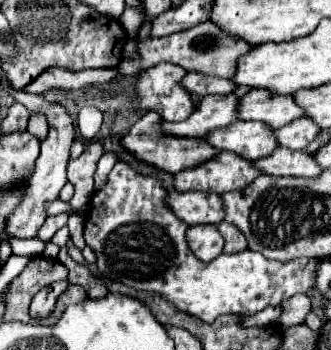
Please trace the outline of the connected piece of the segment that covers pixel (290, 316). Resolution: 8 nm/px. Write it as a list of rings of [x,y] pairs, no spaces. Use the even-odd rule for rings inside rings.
[[[296,294],[296,296],[288,298],[286,302],[282,302],[282,316],[280,316],[278,324],[282,328],[302,324],[308,312],[310,312],[310,298],[306,294]]]

